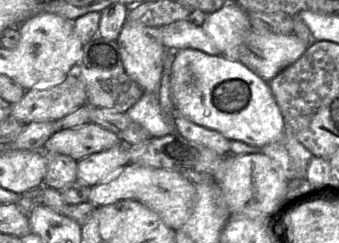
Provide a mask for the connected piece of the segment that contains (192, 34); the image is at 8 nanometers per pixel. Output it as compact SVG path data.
M188 20L160 26L158 31L159 41L166 50L178 51L190 48L209 55L220 55L220 50L203 28L193 25Z

